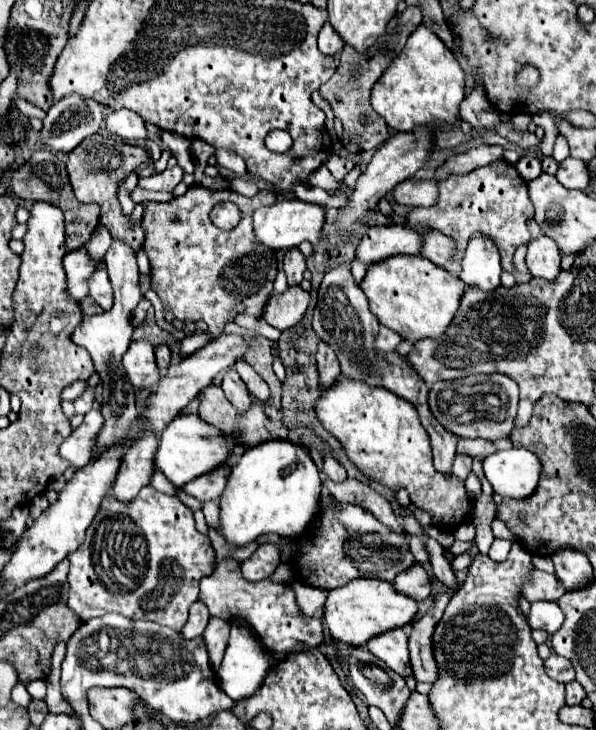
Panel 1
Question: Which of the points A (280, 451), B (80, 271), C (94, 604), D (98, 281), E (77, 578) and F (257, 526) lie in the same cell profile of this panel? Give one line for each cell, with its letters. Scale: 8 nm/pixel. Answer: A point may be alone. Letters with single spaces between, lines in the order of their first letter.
A F
B
C E
D

